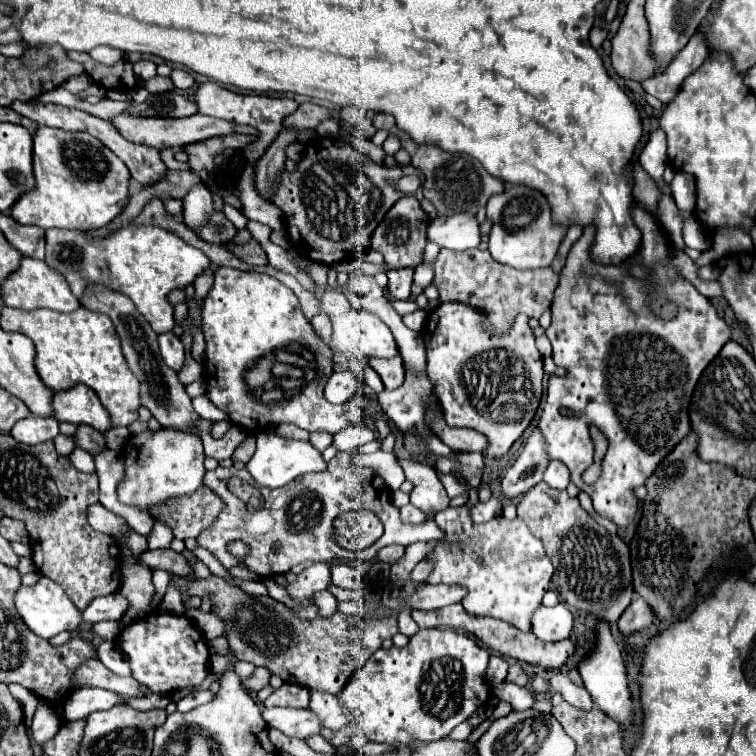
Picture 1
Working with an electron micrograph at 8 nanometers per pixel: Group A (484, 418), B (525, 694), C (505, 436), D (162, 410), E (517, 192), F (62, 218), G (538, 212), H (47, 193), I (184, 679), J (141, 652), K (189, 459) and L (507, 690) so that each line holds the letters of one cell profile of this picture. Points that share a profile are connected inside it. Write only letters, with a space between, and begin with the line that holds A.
A C
B L
D
E G
F H
I J
K

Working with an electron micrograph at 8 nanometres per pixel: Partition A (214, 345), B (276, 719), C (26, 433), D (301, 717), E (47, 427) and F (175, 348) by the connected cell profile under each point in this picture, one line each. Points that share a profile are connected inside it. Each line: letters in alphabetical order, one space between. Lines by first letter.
A
B D
C E
F

